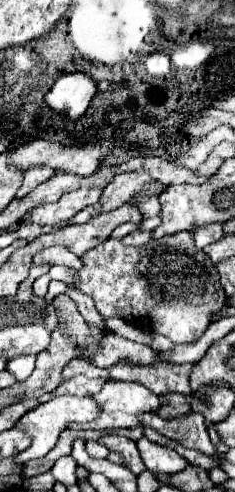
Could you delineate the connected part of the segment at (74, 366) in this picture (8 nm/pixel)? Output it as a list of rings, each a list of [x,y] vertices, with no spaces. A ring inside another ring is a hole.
[[[72,359],[64,369],[62,369],[62,377],[70,379],[74,375],[86,375],[86,377],[104,377],[108,379],[108,371],[106,369],[98,369],[92,363],[84,361],[84,359]]]

